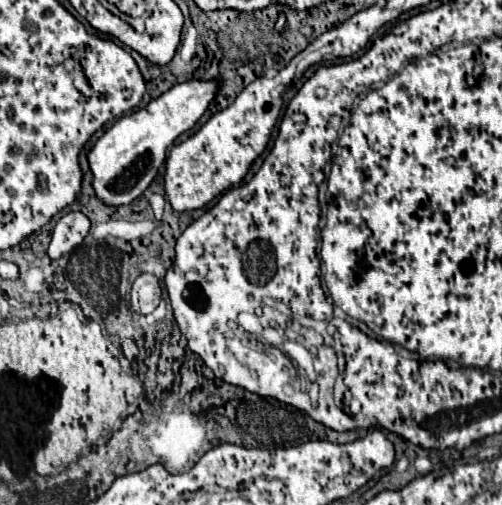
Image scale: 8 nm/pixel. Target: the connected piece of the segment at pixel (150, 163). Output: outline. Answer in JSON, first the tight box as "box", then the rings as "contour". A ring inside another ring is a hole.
{"box":[88,80,220,206],"contour":[[[188,80],[174,84],[170,90],[150,100],[144,108],[116,120],[116,124],[108,128],[88,152],[94,196],[106,206],[126,206],[142,196],[162,166],[168,146],[172,146],[182,132],[190,130],[200,120],[218,92],[220,80]]]}

